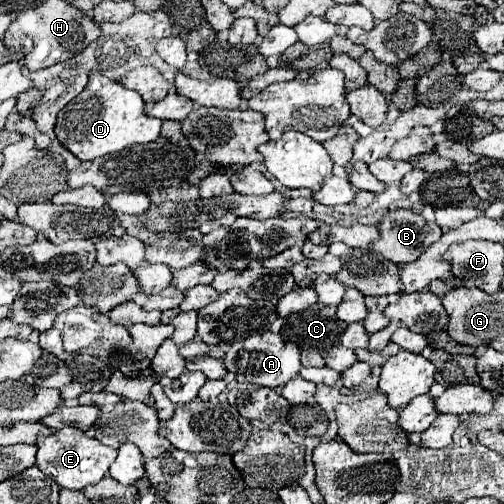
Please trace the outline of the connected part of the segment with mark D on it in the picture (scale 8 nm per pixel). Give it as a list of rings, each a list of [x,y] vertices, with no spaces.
[[[91,71],[87,87],[57,115],[55,135],[57,139],[81,161],[93,161],[109,153],[123,151],[137,143],[157,141],[161,135],[161,119],[153,119],[145,113],[145,101],[137,91],[123,87],[99,71]]]

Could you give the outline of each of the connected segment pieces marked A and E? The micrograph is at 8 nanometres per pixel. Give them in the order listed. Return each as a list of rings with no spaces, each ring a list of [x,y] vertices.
[[[265,331],[261,335],[251,335],[251,337],[243,339],[243,341],[231,343],[223,363],[225,363],[227,371],[233,373],[239,383],[251,383],[251,385],[259,385],[259,387],[279,389],[289,379],[299,375],[301,351],[299,351],[297,345],[283,341],[283,337],[279,333]]]
[[[65,427],[49,437],[39,439],[37,449],[37,467],[65,489],[85,489],[87,485],[101,481],[107,475],[111,463],[117,459],[115,449],[105,447],[95,437],[89,437],[85,431],[75,427]]]

